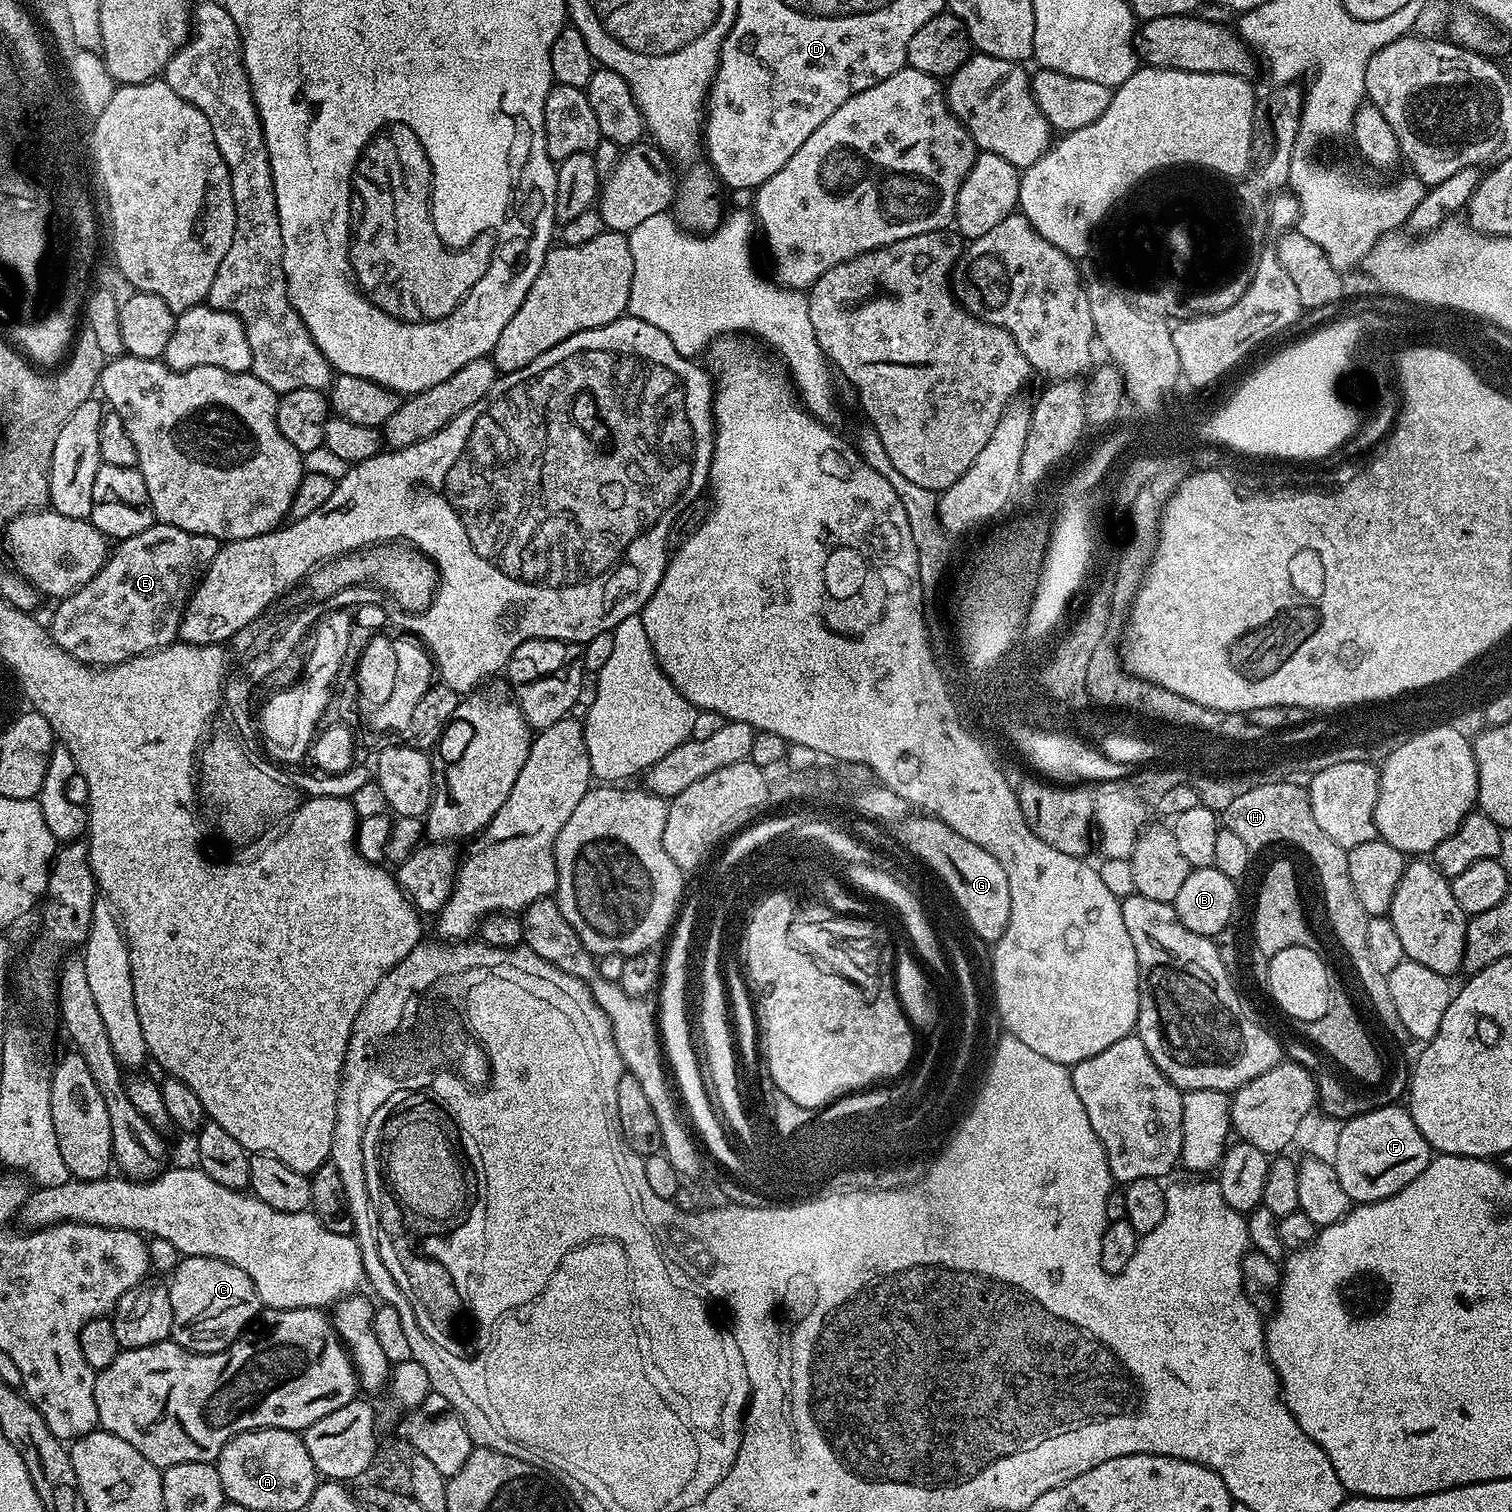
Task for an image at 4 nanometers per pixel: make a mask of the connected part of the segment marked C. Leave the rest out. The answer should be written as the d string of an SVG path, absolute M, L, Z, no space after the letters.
M186 1256L167 1281L172 1311L171 1340L191 1352L221 1352L229 1348L259 1317L260 1295L238 1266L218 1258Z

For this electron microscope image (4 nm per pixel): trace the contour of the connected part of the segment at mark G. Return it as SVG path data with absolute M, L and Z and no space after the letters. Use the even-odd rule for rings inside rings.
M909 815L899 828L898 836L899 839L900 836L904 839L903 847L913 857L920 856L922 863L929 864L940 875L941 882L956 899L961 914L968 919L973 934L980 940L1000 940L1010 918L1010 886L1006 882L1006 870L1002 870L1000 863L986 854L982 846L974 846L974 842L950 830L950 826L946 826L935 816Z

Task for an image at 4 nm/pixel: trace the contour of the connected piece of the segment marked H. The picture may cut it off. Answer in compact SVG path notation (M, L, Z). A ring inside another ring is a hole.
M1258 786L1239 794L1222 814L1223 827L1238 834L1246 846L1253 850L1263 850L1269 846L1281 843L1282 838L1294 845L1301 853L1312 859L1316 867L1316 876L1320 879L1320 888L1324 891L1324 912L1328 915L1328 924L1336 935L1342 951L1348 955L1376 1016L1388 1027L1388 1032L1396 1040L1409 1039L1406 1026L1402 1026L1402 1018L1398 1018L1398 1009L1394 1007L1394 998L1390 998L1388 977L1383 976L1374 967L1370 958L1370 949L1366 947L1366 922L1368 915L1362 910L1362 902L1358 902L1358 894L1354 894L1354 886L1350 882L1350 866L1345 848L1338 846L1334 838L1330 838L1318 826L1318 822L1308 815L1308 802L1303 792L1296 792L1292 787Z

